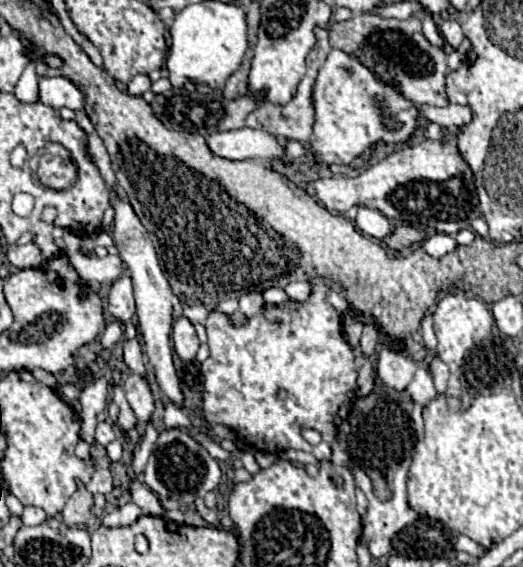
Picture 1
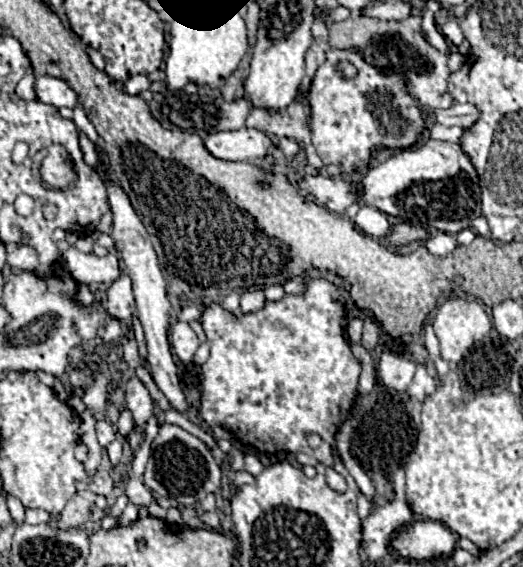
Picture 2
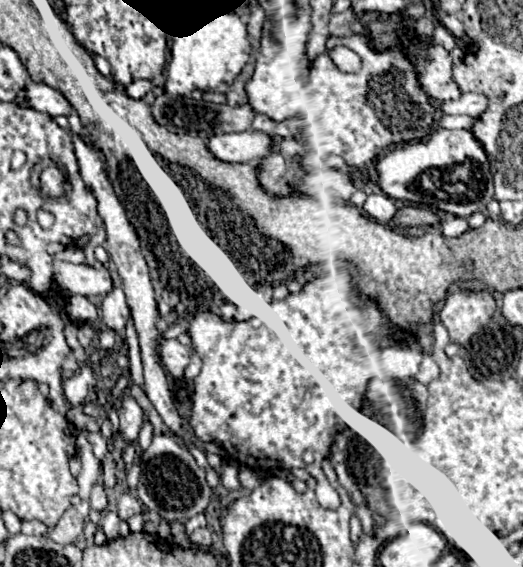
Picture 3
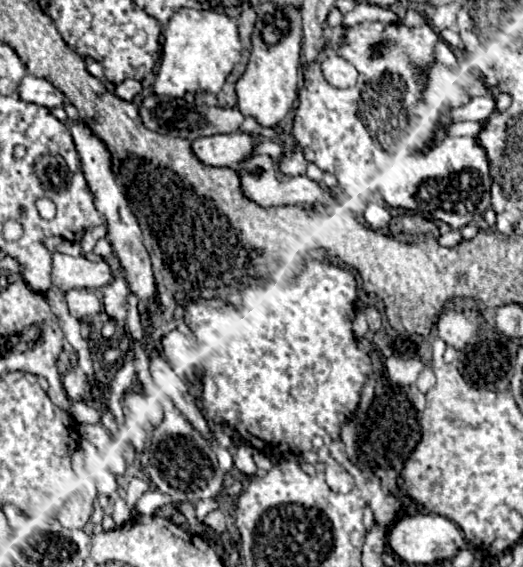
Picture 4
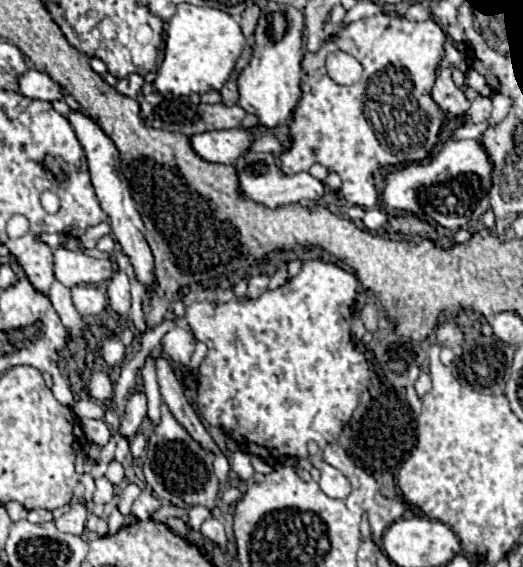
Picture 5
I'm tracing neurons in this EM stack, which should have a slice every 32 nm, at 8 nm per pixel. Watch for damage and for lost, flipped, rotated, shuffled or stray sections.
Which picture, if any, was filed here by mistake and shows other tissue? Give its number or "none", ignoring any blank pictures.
none

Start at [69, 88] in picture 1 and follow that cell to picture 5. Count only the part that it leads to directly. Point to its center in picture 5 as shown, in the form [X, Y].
[36, 85]

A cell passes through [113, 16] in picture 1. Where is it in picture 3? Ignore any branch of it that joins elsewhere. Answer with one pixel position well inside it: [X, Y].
[105, 21]

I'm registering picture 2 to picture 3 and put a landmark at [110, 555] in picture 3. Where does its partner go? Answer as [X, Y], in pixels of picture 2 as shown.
[117, 542]

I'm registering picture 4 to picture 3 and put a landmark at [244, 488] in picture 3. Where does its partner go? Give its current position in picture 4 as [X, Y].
[257, 469]

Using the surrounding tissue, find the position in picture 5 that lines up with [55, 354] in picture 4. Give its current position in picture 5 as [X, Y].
[59, 350]

